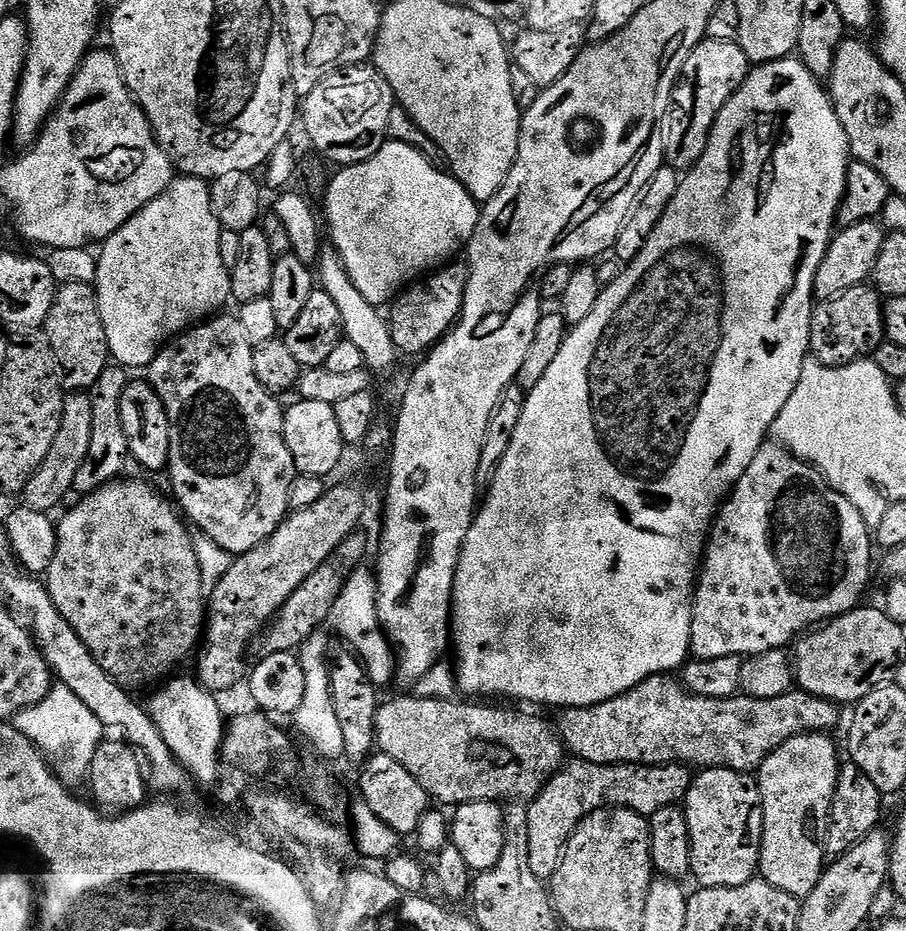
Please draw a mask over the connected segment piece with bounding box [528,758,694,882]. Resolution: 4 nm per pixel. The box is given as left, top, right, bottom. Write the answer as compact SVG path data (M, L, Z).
M569 759L528 804L530 866L534 874L538 874L540 880L551 881L562 862L568 840L591 812L615 806L650 817L666 806L680 804L693 779L693 769L687 764L595 764Z

